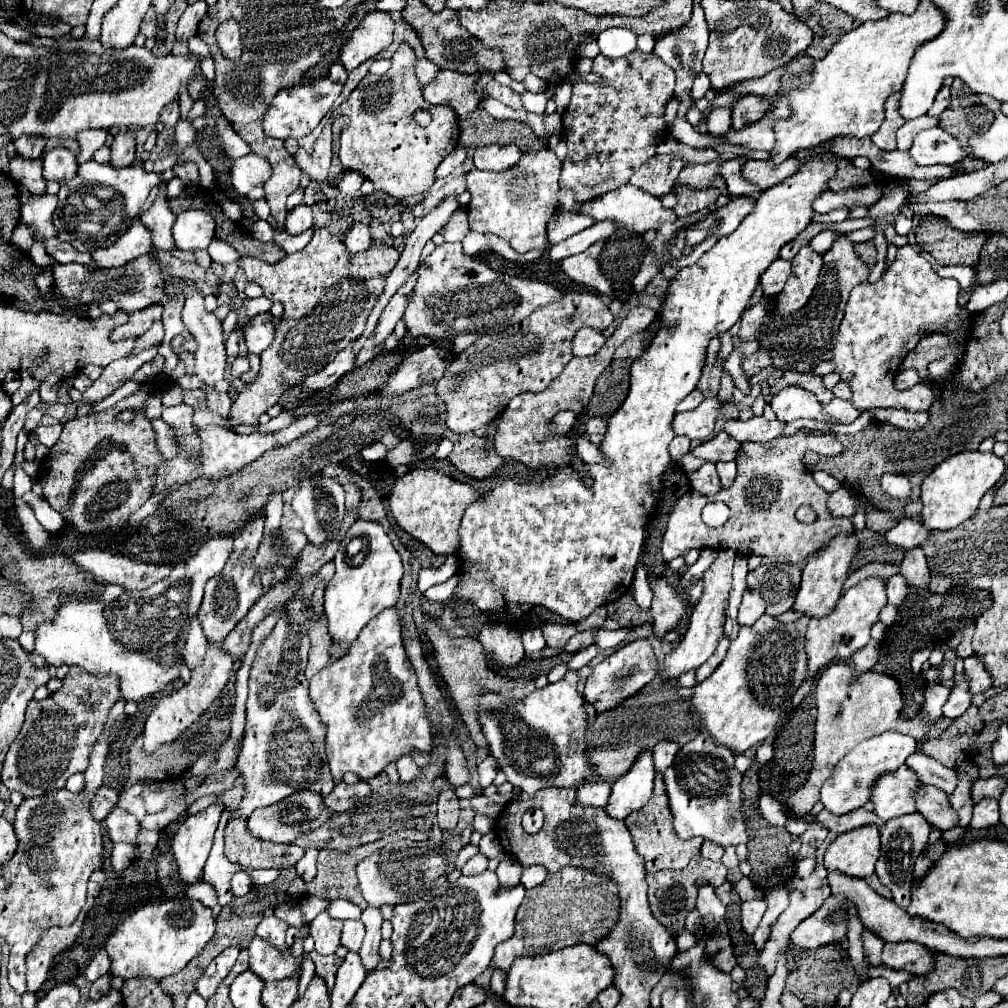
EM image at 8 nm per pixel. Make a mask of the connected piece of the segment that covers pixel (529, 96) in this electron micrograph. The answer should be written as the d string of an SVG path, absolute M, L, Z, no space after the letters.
M526 91L525 100L522 101L526 111L544 116L548 100L549 98L545 94L545 92L534 94L529 91Z

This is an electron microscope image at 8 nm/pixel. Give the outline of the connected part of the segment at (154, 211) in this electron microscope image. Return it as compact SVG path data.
M158 193L156 199L154 199L154 203L150 205L150 209L146 209L140 215L140 219L142 219L142 223L146 227L150 227L150 231L154 231L152 233L152 239L154 239L154 247L156 249L162 249L162 251L174 249L172 225L174 225L176 215L170 211L166 195Z

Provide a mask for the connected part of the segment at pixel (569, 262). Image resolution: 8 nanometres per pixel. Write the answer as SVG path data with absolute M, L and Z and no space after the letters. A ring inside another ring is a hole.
M600 239L598 243L592 243L586 251L572 255L572 257L566 257L560 263L560 267L572 281L588 285L594 291L606 293L608 297L612 297L614 289L612 289L610 281L600 273L600 267L598 267L598 255L600 255L602 245L604 245L604 239Z

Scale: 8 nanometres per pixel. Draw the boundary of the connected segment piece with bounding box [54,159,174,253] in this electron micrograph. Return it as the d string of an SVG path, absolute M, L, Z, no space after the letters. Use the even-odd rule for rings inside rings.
M86 161L78 167L78 175L74 179L60 181L58 191L58 207L54 211L54 227L58 229L58 237L78 251L96 251L98 247L108 247L118 241L120 235L130 227L132 217L128 213L140 211L152 187L160 181L170 181L174 171L166 171L162 175L148 173L142 167L124 167L112 169L108 163Z

